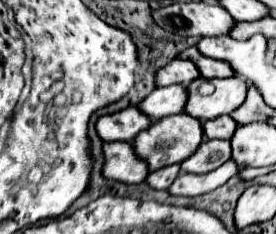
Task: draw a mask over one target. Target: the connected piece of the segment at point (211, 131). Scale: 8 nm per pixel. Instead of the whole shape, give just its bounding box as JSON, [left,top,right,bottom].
[203,115,237,139]

